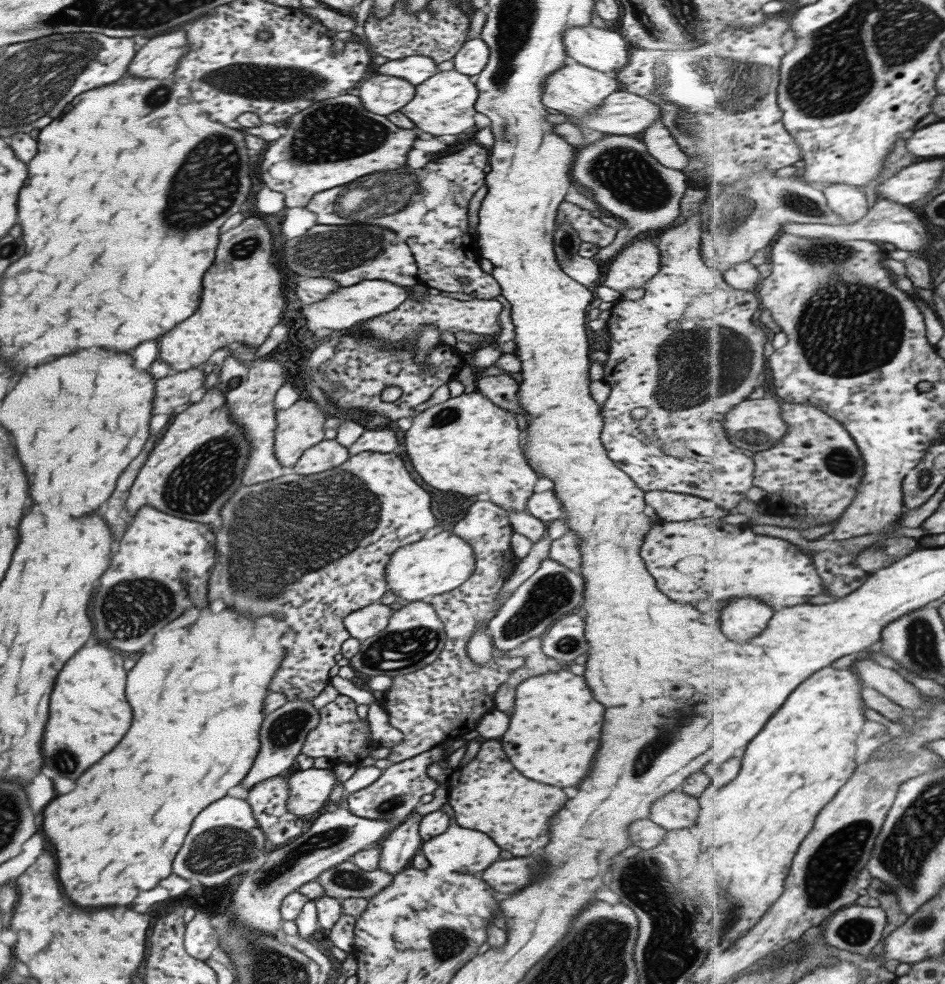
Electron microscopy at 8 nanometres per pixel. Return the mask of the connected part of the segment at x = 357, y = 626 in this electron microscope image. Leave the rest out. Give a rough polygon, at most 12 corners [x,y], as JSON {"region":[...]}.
{"region":[[376,602],[347,613],[343,626],[361,640],[383,630],[391,612]]}

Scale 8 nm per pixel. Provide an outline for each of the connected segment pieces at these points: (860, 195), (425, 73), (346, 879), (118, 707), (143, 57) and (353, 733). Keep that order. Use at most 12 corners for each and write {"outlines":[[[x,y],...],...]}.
{"outlines":[[[826,184],[829,206],[847,225],[870,210],[862,187]],[[406,56],[373,67],[374,74],[413,86],[437,73],[427,56]],[[349,861],[315,879],[336,899],[373,897],[393,875],[364,872]],[[99,644],[65,662],[43,758],[75,780],[131,722],[121,656]],[[182,29],[150,37],[125,75],[165,78],[185,53]],[[338,694],[300,753],[356,766],[375,748],[367,720]]]}

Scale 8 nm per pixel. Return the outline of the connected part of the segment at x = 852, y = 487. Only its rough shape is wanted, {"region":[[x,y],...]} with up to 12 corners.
{"region":[[780,403],[789,431],[752,456],[755,484],[833,524],[865,458],[823,409]]}

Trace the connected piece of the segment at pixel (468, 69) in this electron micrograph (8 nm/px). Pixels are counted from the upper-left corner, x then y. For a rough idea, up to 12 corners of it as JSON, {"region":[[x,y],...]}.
{"region":[[466,40],[452,58],[461,74],[479,74],[488,60],[488,46]]}

